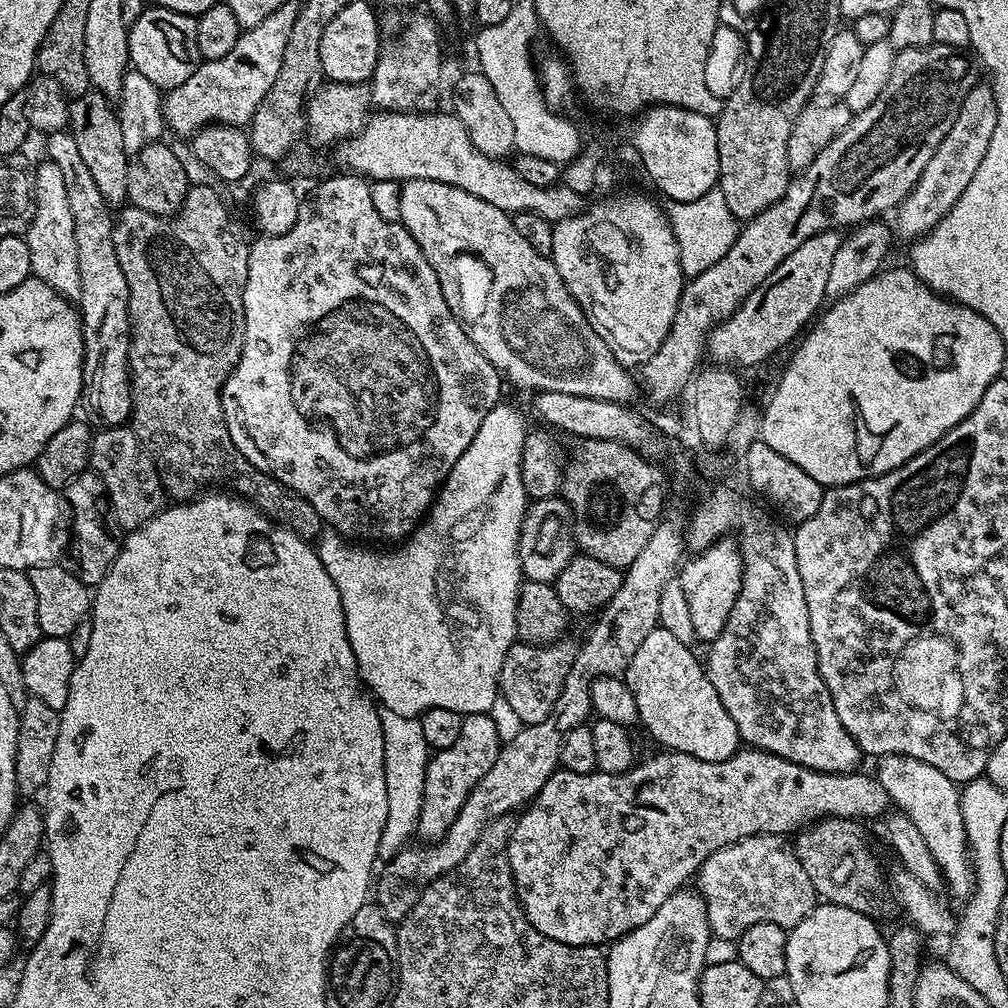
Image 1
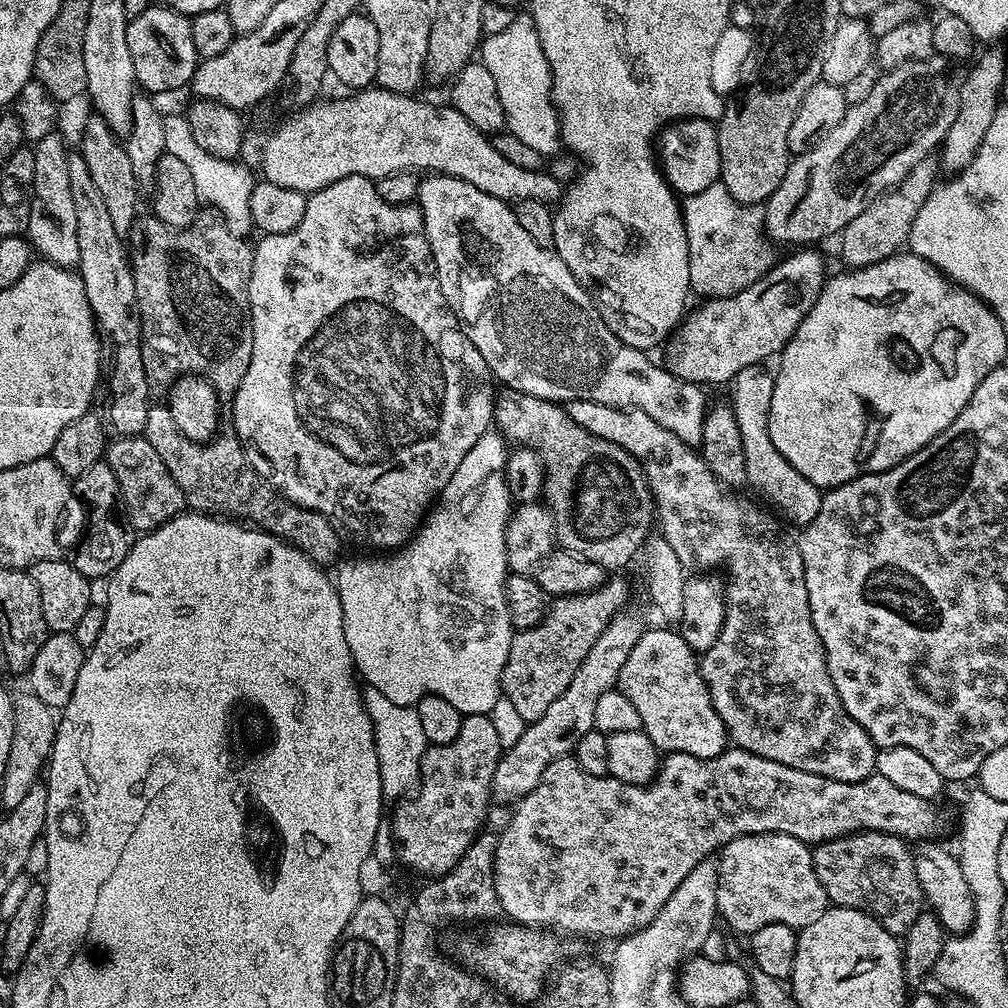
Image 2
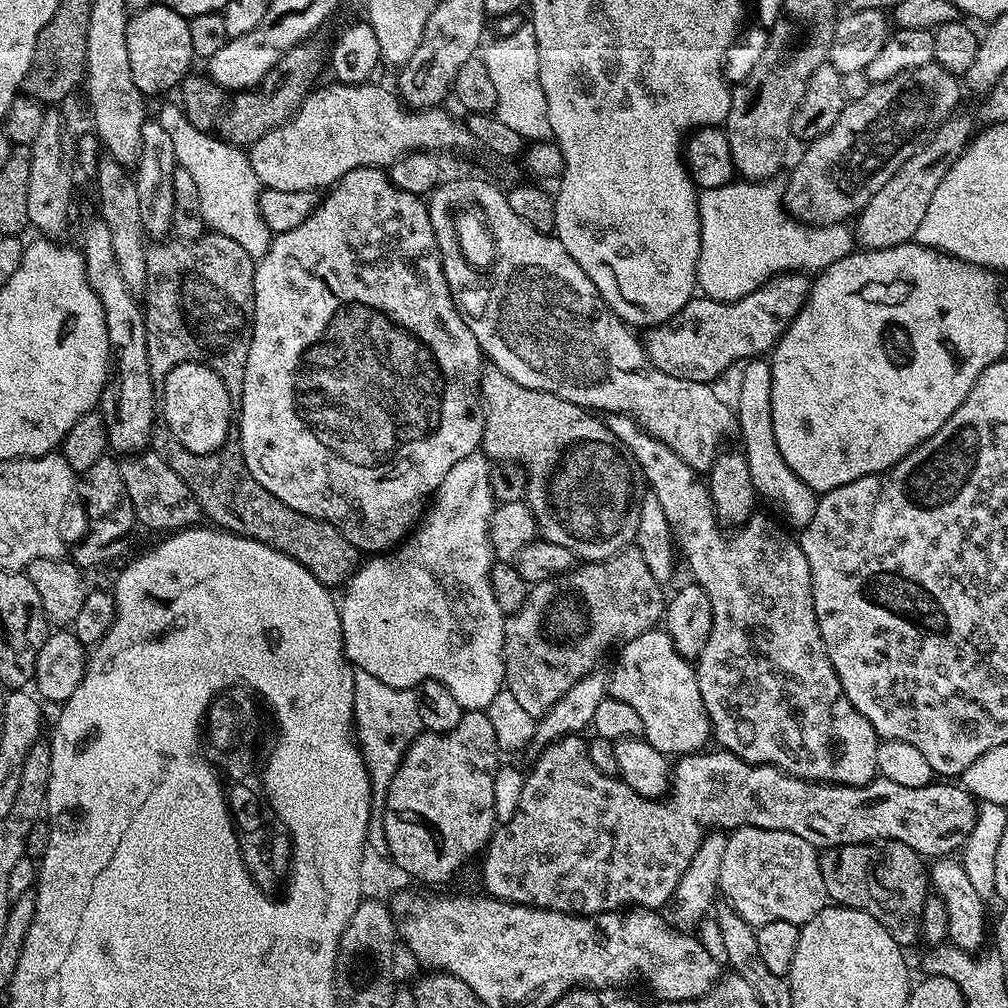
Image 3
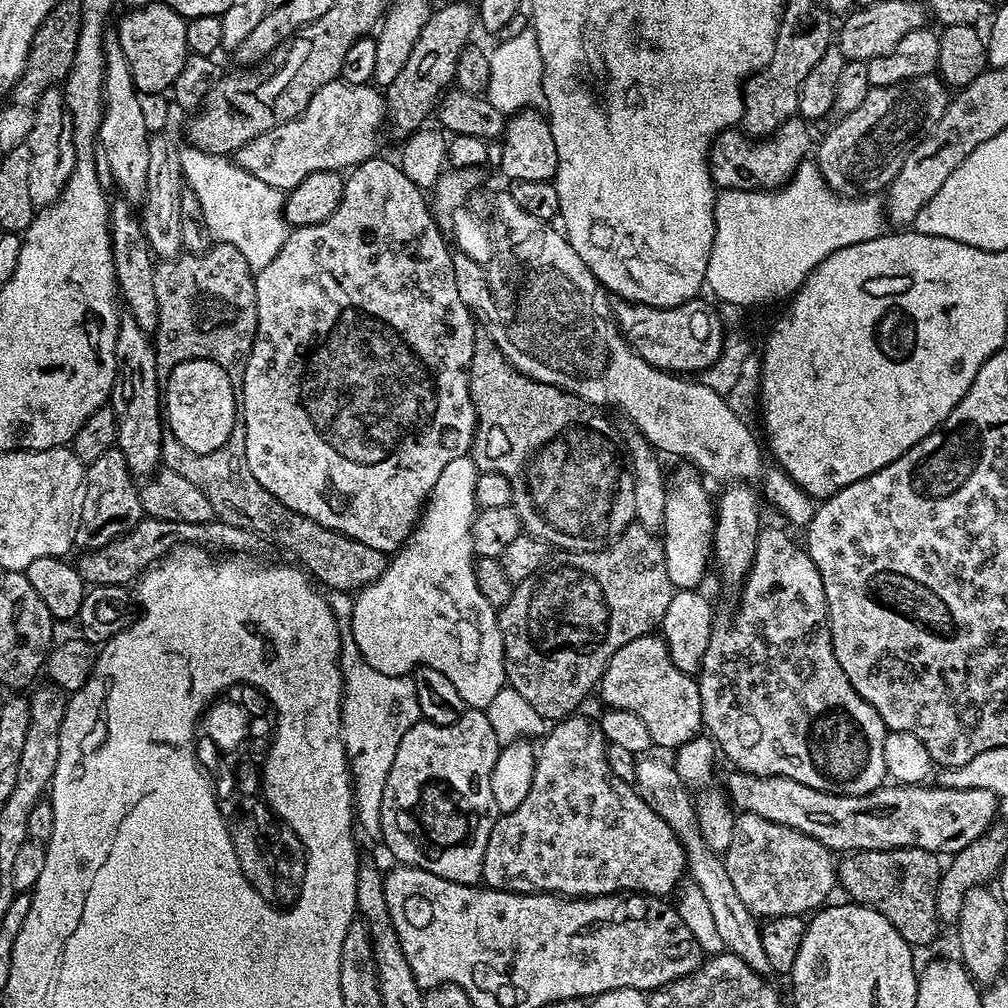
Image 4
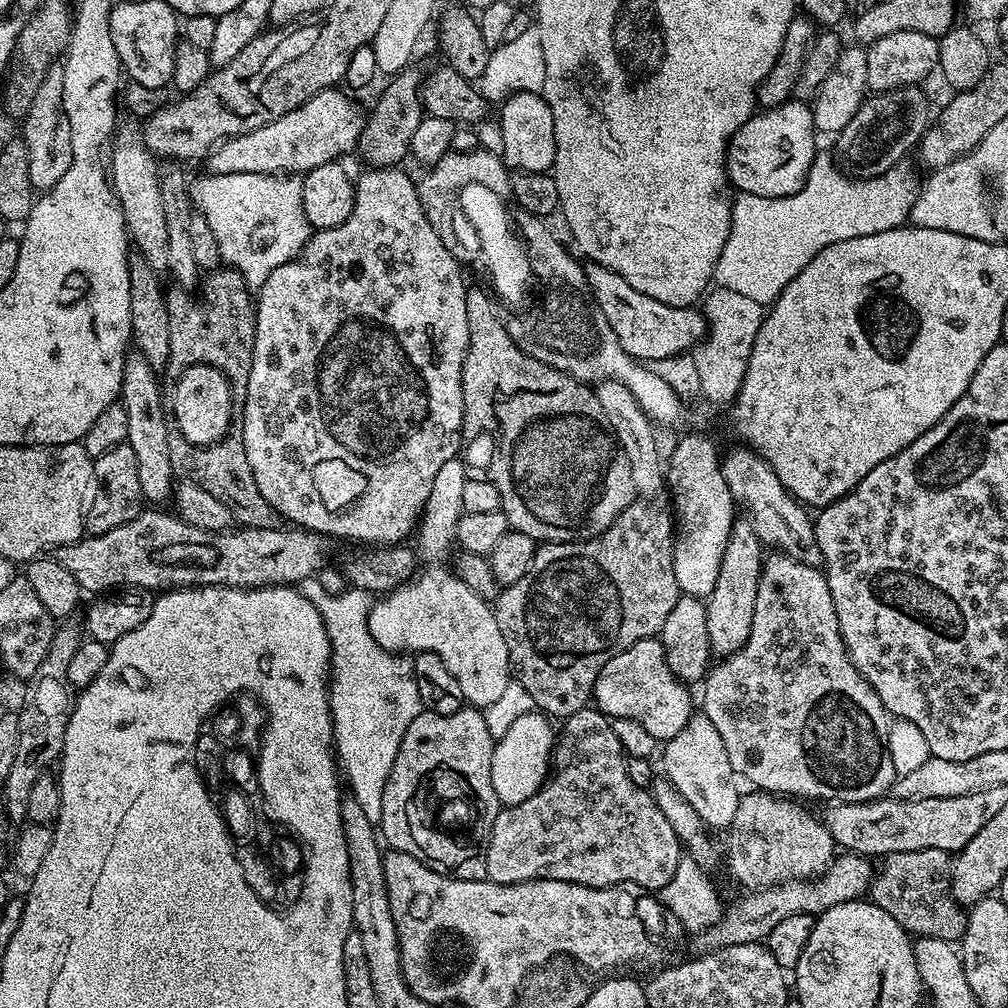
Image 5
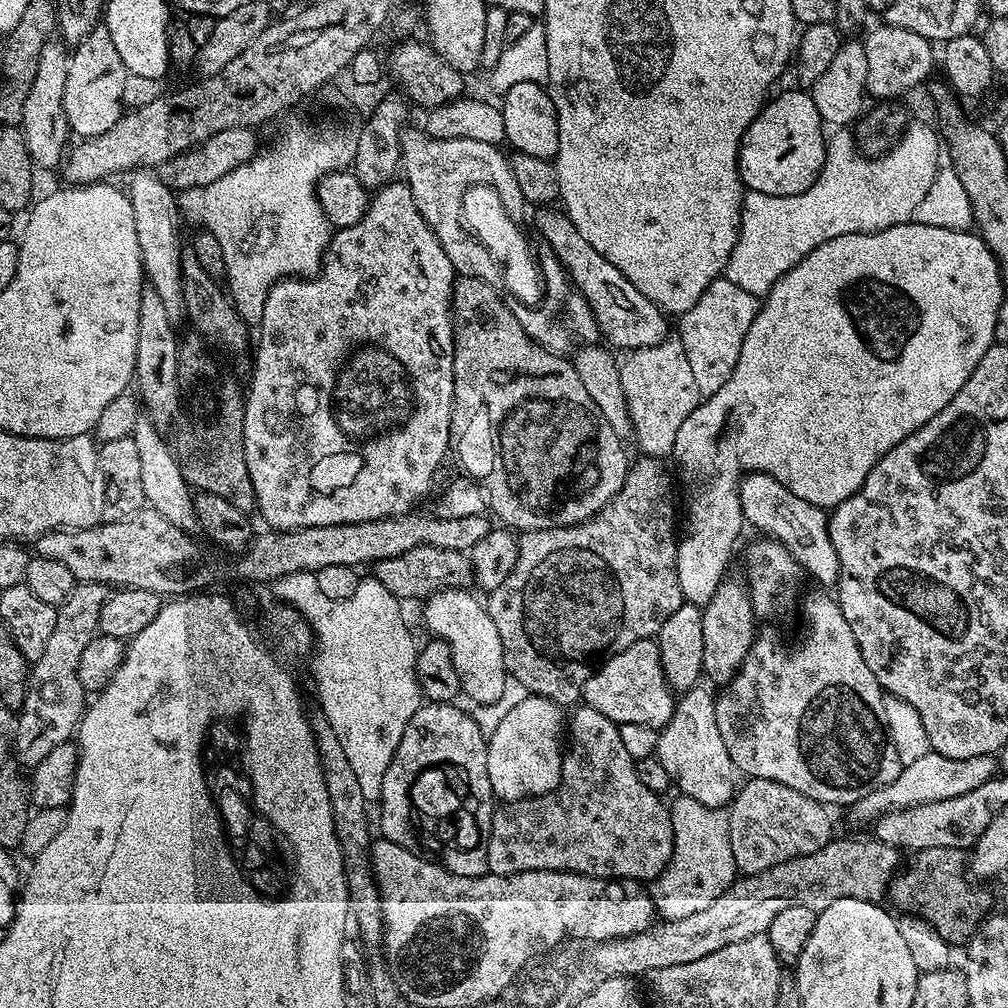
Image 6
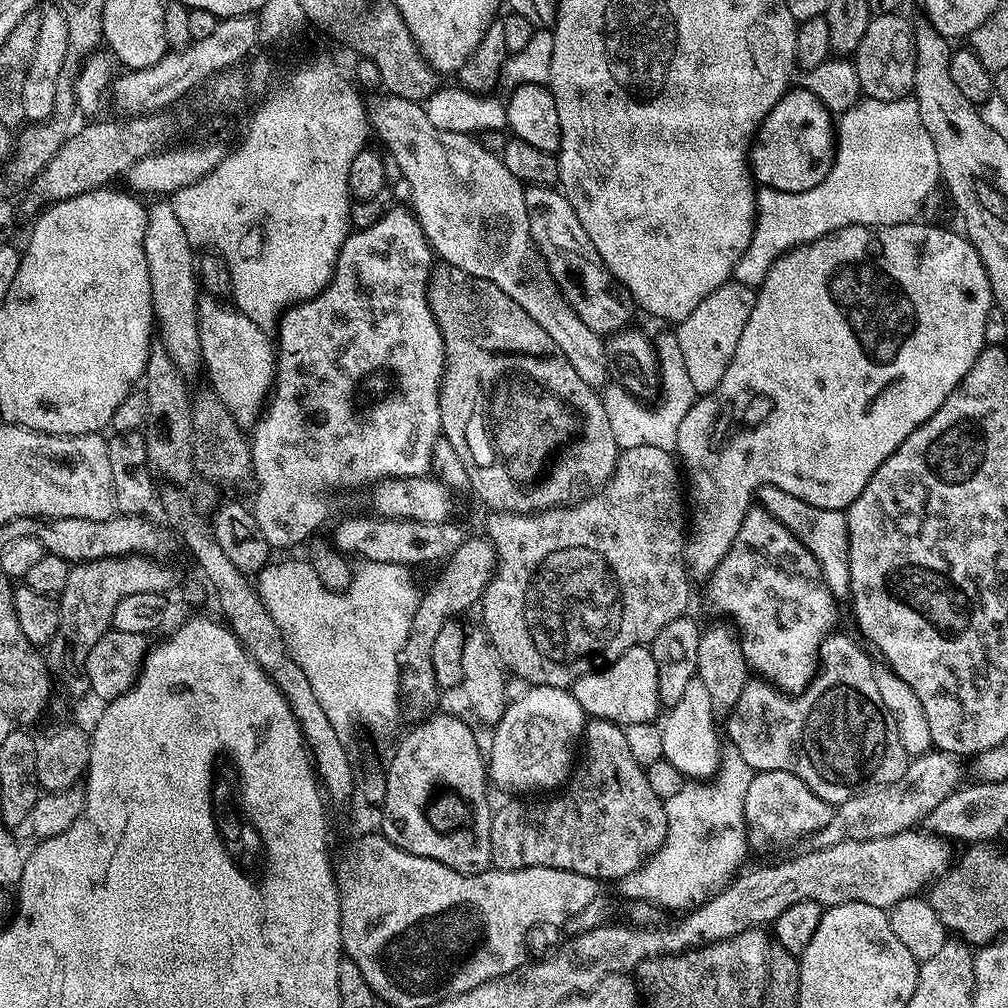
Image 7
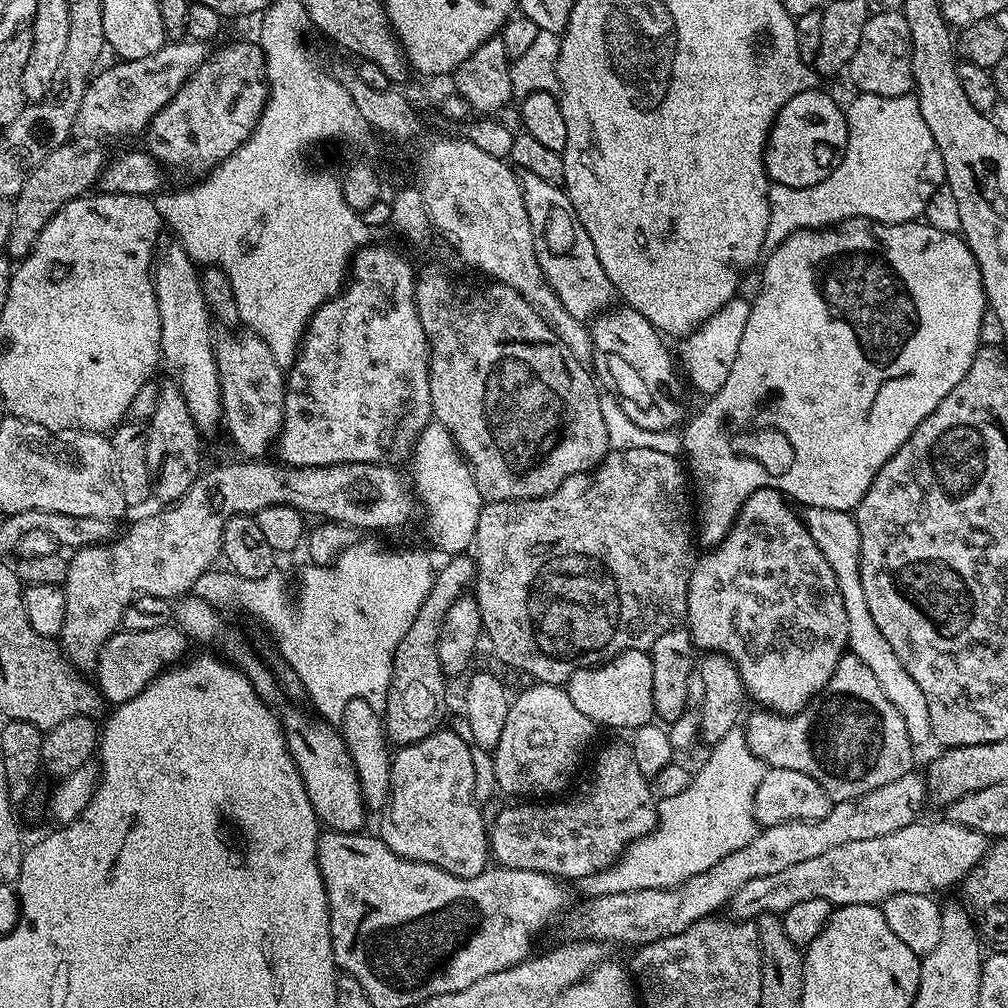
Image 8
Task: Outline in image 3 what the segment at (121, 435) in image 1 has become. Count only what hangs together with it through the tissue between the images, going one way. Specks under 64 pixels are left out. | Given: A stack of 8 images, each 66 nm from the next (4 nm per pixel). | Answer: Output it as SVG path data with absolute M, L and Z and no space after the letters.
M145 450L135 454L128 454L119 461L120 473L122 474L122 482L126 485L126 494L130 498L130 506L134 506L134 514L136 515L137 525L142 529L153 528L159 534L171 534L182 528L190 528L199 525L202 520L200 503L198 498L194 498L194 494L186 482L182 482L182 478L178 478L178 474L174 474L174 470L170 470L168 463L164 461L164 457L155 450Z

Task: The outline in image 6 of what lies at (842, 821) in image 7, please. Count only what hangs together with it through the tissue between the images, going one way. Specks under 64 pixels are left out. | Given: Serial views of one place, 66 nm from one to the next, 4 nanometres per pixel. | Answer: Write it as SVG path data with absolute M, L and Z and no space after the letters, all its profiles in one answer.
M931 751L924 755L923 758L917 758L915 762L903 765L898 774L898 778L894 782L890 782L881 788L870 790L870 794L861 796L860 799L854 801L847 809L848 816L856 824L875 825L877 820L881 820L886 814L897 812L898 810L906 810L914 806L922 806L926 802L946 802L946 798L958 798L958 794L970 794L970 790L978 790L978 786L982 786L982 782L990 782L993 776L998 772L998 760L995 755L991 756L975 756L974 758L946 758L942 754Z

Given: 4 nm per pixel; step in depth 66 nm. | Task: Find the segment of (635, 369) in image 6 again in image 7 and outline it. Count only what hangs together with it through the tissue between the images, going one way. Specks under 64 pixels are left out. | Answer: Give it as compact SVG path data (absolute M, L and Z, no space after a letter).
M668 330L658 338L655 337L653 347L656 350L658 388L660 404L656 408L644 408L639 400L625 385L615 382L605 385L601 391L603 409L606 410L607 421L610 422L611 433L617 449L633 449L634 446L653 446L673 453L677 446L678 426L689 413L690 406L696 403L698 393L686 370L684 357L678 345L675 331Z

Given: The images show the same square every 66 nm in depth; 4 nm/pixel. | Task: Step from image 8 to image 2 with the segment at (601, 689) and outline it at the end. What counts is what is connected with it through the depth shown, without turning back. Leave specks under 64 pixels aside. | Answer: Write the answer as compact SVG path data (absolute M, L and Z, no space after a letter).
M660 626L664 628L649 627L643 634L642 638L638 638L638 642L634 646L634 650L630 650L630 658L626 658L626 663L622 666L622 674L618 681L618 690L622 694L626 694L626 698L630 698L631 704L638 710L638 714L642 717L642 731L650 738L650 742L654 742L654 746L659 748L661 753L681 752L682 754L690 754L694 758L714 758L718 754L722 754L724 749L729 747L730 741L728 731L724 729L722 718L718 714L718 710L714 710L714 702L710 702L710 690L706 686L706 682L700 673L700 661L697 653L692 651L690 646L686 646L686 642L680 637L679 631L670 629L668 626Z

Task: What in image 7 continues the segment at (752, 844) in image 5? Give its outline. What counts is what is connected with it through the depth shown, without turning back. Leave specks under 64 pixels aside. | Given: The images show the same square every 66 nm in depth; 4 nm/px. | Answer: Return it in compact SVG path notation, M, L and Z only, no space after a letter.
M774 770L757 772L746 790L744 803L744 827L746 840L756 848L772 848L775 844L792 844L795 840L811 838L815 832L822 830L830 822L833 805L827 804L806 782L793 772Z

